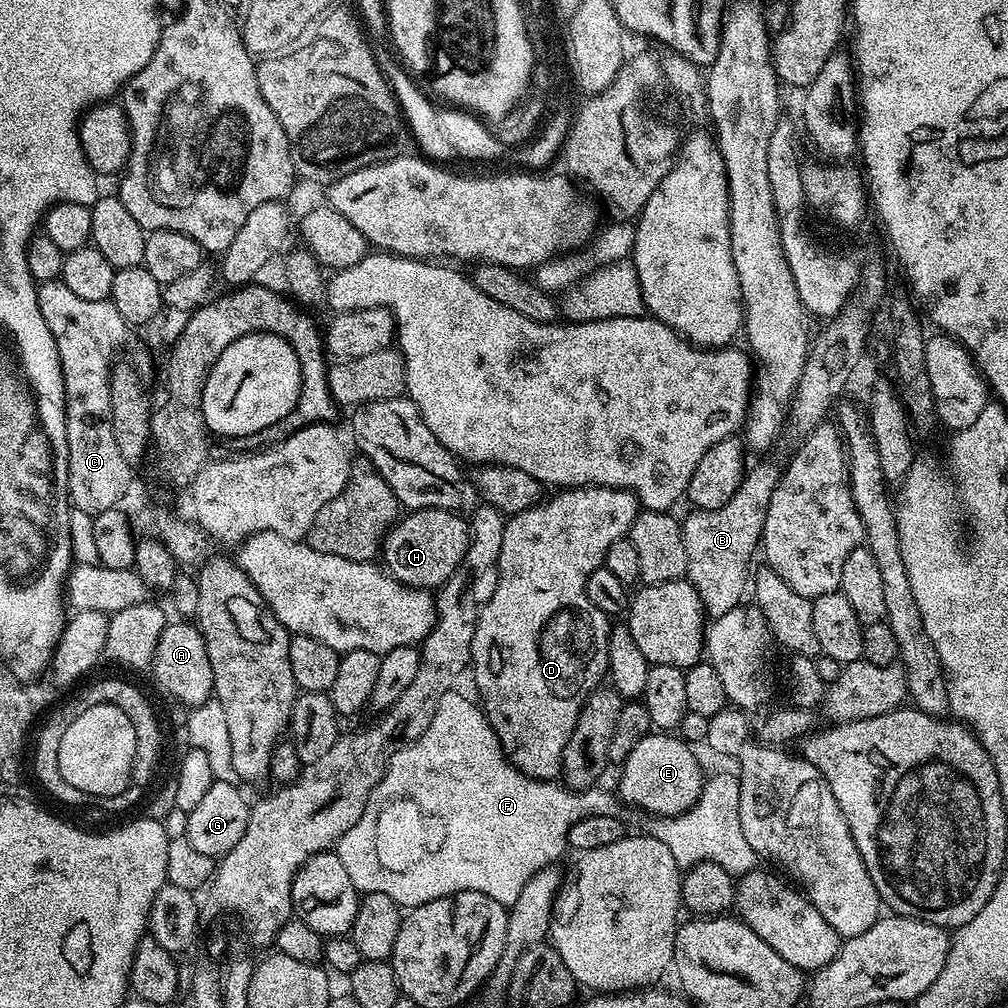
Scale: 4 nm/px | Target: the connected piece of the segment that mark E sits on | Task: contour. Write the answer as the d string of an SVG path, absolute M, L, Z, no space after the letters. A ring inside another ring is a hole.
M664 730L653 731L646 738L642 738L642 742L638 742L638 746L634 746L634 750L630 750L630 754L619 765L619 799L627 807L629 804L632 808L641 808L642 811L649 812L647 815L652 818L677 816L686 810L690 810L690 806L694 806L699 800L700 791L704 789L706 779L706 772L700 769L700 764L696 761L696 756L691 751L695 752L688 741L680 739L679 735L669 734Z

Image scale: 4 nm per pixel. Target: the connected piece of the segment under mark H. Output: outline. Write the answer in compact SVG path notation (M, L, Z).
M417 508L401 515L384 535L382 564L388 575L411 588L436 590L449 583L468 552L470 524L460 514L446 508Z

